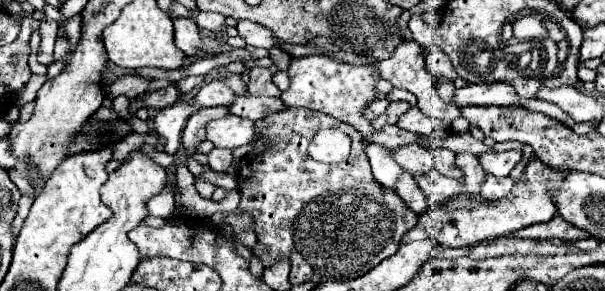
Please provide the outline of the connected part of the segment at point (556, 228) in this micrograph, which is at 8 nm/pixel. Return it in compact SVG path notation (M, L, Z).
M556 215L552 221L540 223L540 225L528 225L528 229L520 229L520 233L512 233L514 237L532 237L532 239L562 239L562 241L576 241L576 239L588 239L588 233L568 225L560 215Z

